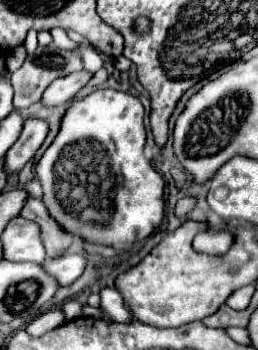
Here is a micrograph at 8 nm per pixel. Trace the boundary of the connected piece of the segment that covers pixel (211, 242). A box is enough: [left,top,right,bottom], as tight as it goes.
[193,226,233,256]

